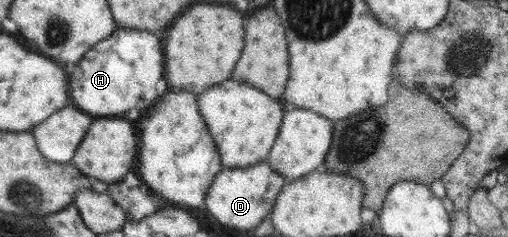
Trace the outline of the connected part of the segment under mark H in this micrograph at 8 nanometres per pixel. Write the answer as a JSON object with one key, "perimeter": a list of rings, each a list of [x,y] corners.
{"perimeter":[[[118,28],[97,43],[78,62],[78,71],[70,73],[70,103],[84,113],[108,117],[126,117],[130,109],[150,111],[158,99],[156,83],[164,77],[162,43],[156,33],[140,29]]]}

